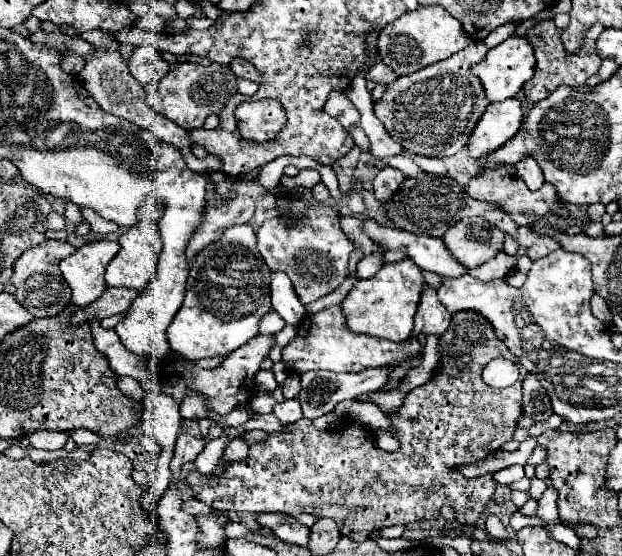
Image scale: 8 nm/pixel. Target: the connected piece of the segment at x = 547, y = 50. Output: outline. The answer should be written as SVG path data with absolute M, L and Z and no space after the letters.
M547 19L547 21L541 21L537 23L529 33L527 33L527 39L531 41L533 49L535 49L535 57L537 57L537 69L535 69L535 75L525 83L525 99L529 103L539 103L541 99L549 97L559 85L571 85L571 87L581 87L585 85L585 81L597 73L599 65L601 65L601 57L595 49L595 43L599 39L599 35L605 31L605 25L601 23L595 23L589 31L587 31L587 37L585 37L585 45L581 47L579 53L575 55L567 55L565 49L563 49L563 43L561 43L561 31L555 27L553 19Z

